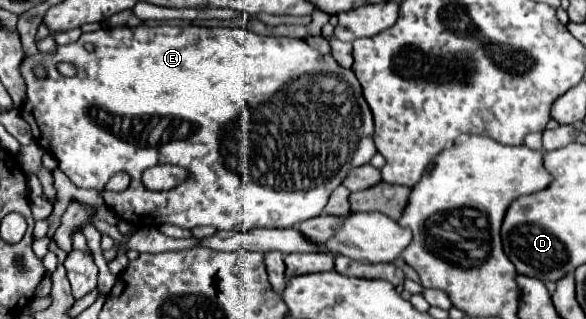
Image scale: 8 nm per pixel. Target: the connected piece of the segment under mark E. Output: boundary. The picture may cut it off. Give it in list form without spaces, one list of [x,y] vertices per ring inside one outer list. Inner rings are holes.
[[[117,26],[117,28],[101,28],[97,32],[89,32],[89,34],[81,34],[81,38],[73,44],[67,44],[67,46],[57,46],[57,52],[51,56],[51,54],[35,54],[27,60],[23,60],[21,64],[21,72],[23,72],[23,78],[25,78],[25,84],[27,84],[27,102],[25,106],[21,108],[21,116],[29,122],[31,126],[31,132],[37,140],[37,144],[41,144],[47,152],[53,152],[53,156],[57,158],[59,162],[59,168],[69,176],[69,180],[77,186],[77,188],[97,188],[97,190],[103,190],[103,184],[109,182],[109,178],[115,176],[115,172],[127,172],[131,176],[131,184],[127,190],[123,192],[113,192],[113,190],[107,190],[103,192],[103,198],[105,198],[105,204],[125,222],[129,224],[137,224],[137,222],[143,222],[143,224],[155,224],[155,226],[161,226],[161,224],[175,224],[179,228],[197,228],[197,226],[213,226],[217,230],[235,230],[235,232],[245,232],[245,230],[251,230],[251,228],[295,228],[299,226],[299,222],[305,222],[309,218],[315,218],[319,214],[323,214],[323,208],[331,196],[331,192],[343,182],[343,176],[347,176],[353,168],[357,166],[363,166],[367,164],[375,154],[377,154],[377,148],[375,148],[375,142],[373,142],[373,116],[371,116],[371,110],[363,98],[363,90],[359,86],[359,80],[355,78],[355,72],[351,68],[341,68],[335,58],[331,54],[319,54],[317,50],[313,50],[311,46],[307,46],[303,40],[297,40],[297,38],[275,38],[275,36],[259,36],[251,30],[245,30],[245,28],[201,28],[201,26]],[[85,44],[93,44],[95,50],[93,52],[87,52],[85,50]],[[57,62],[73,62],[77,66],[77,74],[73,78],[65,78],[57,72],[55,64]],[[35,66],[43,66],[47,70],[47,78],[39,78],[35,74]],[[155,164],[177,164],[177,166],[185,166],[189,172],[191,172],[191,178],[185,182],[185,186],[177,186],[177,188],[171,188],[171,190],[163,190],[163,192],[153,192],[149,188],[145,188],[145,184],[141,182],[141,174],[145,168],[151,168]]]

